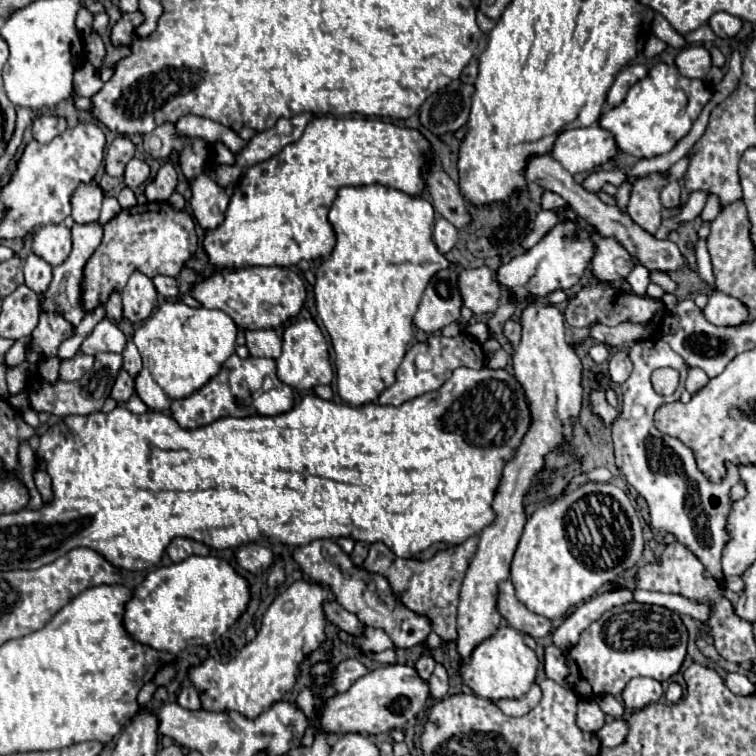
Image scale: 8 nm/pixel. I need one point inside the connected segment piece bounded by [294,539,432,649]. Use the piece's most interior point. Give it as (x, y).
(369, 596)

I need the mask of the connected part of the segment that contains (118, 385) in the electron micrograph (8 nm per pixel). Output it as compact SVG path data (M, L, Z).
M122 369L122 371L118 373L118 377L116 377L114 387L112 387L112 399L120 405L120 403L124 403L132 393L134 393L134 379L128 375L128 371L124 373L124 369Z

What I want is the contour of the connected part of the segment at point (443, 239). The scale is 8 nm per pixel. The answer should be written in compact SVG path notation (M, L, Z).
M438 219L436 225L434 225L434 243L438 247L440 253L448 253L454 245L456 245L456 239L458 239L458 229L446 221L446 219Z

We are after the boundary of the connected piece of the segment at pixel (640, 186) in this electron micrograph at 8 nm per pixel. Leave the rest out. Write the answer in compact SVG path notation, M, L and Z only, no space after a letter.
M660 173L640 177L632 185L632 195L628 203L628 215L632 215L632 221L648 233L656 233L662 221L662 203L660 203L660 191L668 183L668 179Z

